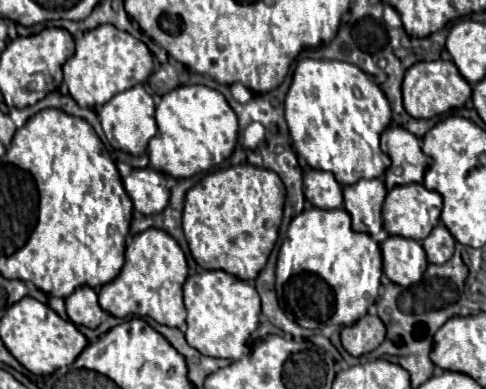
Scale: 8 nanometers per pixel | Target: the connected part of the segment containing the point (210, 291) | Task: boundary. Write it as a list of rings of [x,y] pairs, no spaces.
[[[202,271],[188,277],[184,283],[185,307],[188,317],[178,329],[183,333],[186,331],[186,341],[190,347],[208,357],[240,359],[244,355],[248,337],[258,327],[260,319],[260,297],[250,283],[224,271]]]

